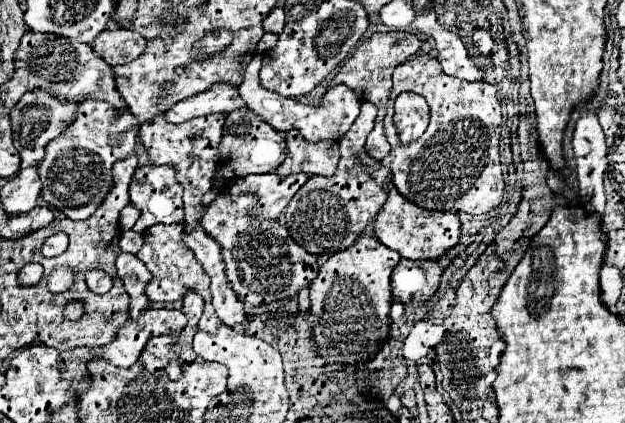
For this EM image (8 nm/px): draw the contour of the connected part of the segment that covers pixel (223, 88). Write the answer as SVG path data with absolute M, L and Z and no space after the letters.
M217 82L217 86L211 86L201 94L195 94L191 98L177 102L167 112L167 120L173 124L179 124L179 122L187 122L197 116L209 116L215 112L229 114L231 110L243 108L243 106L245 102L243 98L239 98L235 86L229 86L227 82Z

